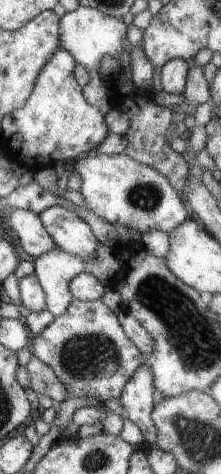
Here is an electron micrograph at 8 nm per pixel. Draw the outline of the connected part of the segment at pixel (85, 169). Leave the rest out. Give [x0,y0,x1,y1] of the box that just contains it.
[68,154,188,232]

